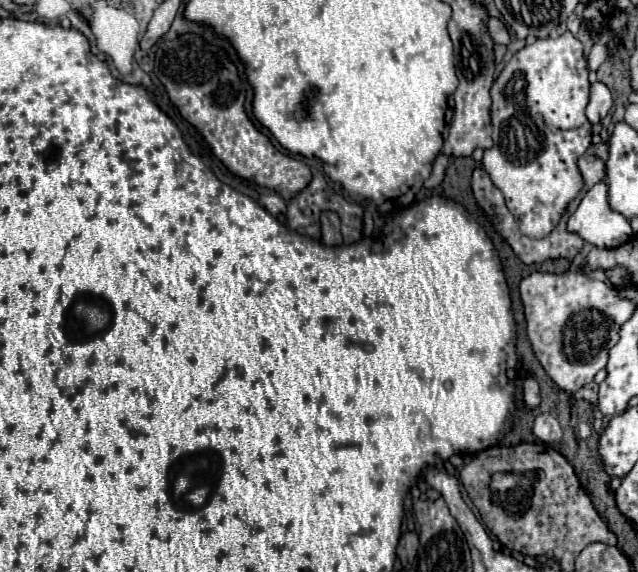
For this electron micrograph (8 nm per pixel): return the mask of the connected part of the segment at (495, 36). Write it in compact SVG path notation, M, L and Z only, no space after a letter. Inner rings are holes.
M488 19L488 33L492 37L494 43L502 43L502 45L508 45L510 41L510 35L508 35L508 29L504 27L502 21L498 19Z

